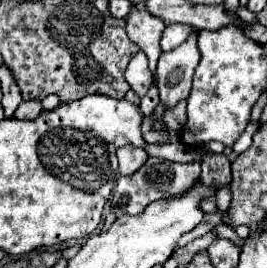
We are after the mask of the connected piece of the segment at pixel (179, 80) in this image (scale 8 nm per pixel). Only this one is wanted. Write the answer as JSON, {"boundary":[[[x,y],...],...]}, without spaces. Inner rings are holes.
{"boundary":[[[198,31],[190,33],[188,39],[178,45],[176,49],[162,53],[158,59],[158,89],[160,89],[160,101],[166,103],[166,107],[176,105],[178,101],[186,99],[192,87],[192,75],[200,61],[200,51],[196,45]]]}

